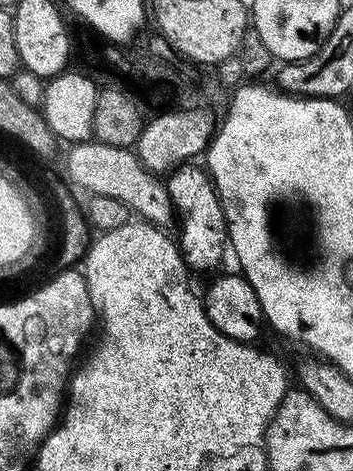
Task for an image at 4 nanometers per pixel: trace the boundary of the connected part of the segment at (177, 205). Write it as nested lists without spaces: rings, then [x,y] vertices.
[[[181,164],[167,175],[166,185],[175,217],[180,222],[178,245],[189,271],[212,270],[224,258],[229,245],[228,221],[212,182],[212,176],[203,165]]]

